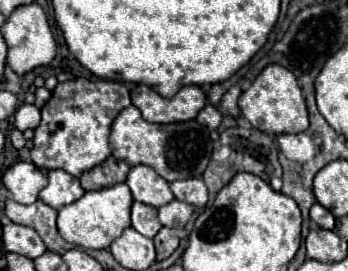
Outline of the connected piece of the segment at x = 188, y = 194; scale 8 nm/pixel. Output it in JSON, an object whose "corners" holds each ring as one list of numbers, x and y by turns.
{"corners":[[190,177,170,183,170,189,176,199,186,201,194,207,204,207,208,203,208,189,200,177]]}

